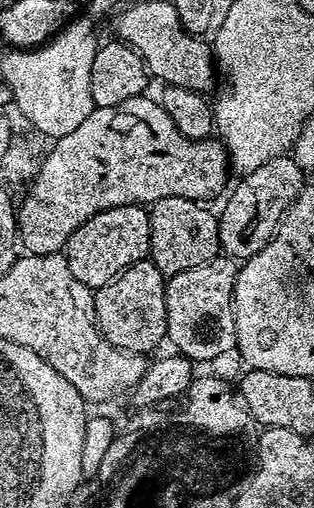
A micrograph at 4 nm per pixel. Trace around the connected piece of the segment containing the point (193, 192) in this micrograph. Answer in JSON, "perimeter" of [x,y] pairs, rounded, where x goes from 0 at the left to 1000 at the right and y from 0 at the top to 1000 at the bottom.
{"perimeter":[[[465,185],[385,199],[385,207],[303,211],[283,230],[226,262],[178,272],[162,299],[131,313],[108,350],[83,370],[86,386],[54,407],[54,470],[89,502],[172,502],[213,484],[220,467],[283,427],[363,407],[478,404],[513,388],[589,388],[672,396],[723,360],[729,315],[723,295],[694,272],[605,274],[551,246],[538,222]]]}

